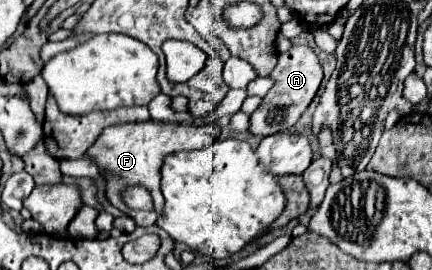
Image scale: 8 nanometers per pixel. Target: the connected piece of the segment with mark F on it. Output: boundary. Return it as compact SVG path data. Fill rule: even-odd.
M144 121L144 123L124 123L124 125L114 125L106 127L102 135L96 139L96 143L86 151L86 157L96 161L98 169L104 171L106 175L106 199L110 205L120 209L122 213L130 215L136 225L154 225L158 217L164 211L164 195L160 189L160 167L164 161L164 155L174 153L174 151L190 151L190 149L202 149L210 147L220 135L220 127L216 123L210 125L194 125L194 127L166 127L166 123L154 123L154 121ZM142 183L152 191L154 197L154 209L148 211L132 211L128 209L120 193L130 187Z

